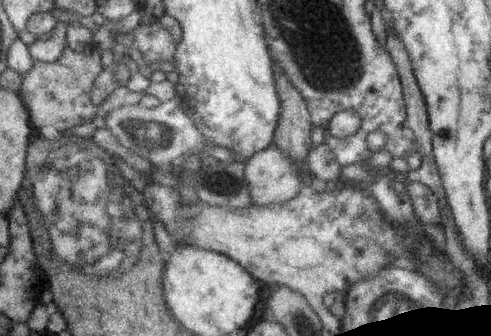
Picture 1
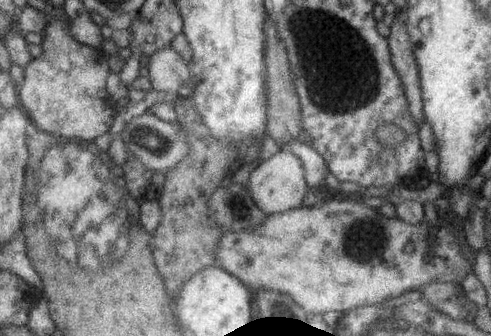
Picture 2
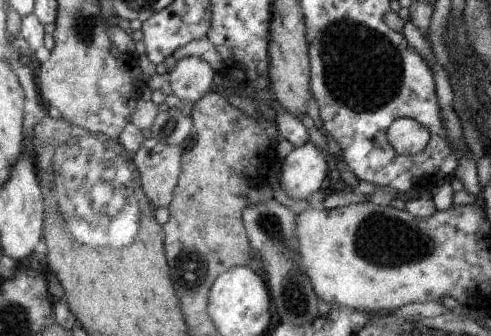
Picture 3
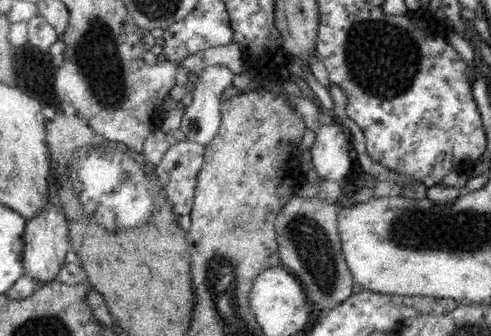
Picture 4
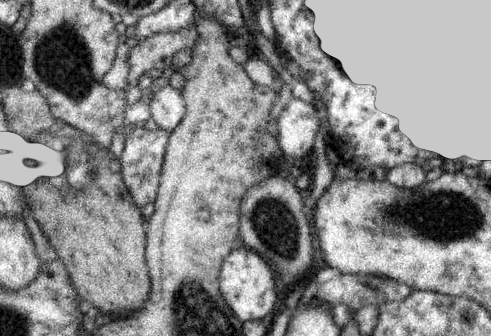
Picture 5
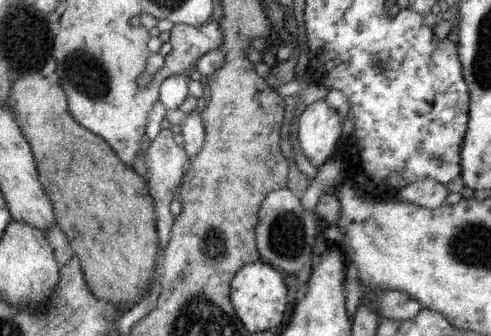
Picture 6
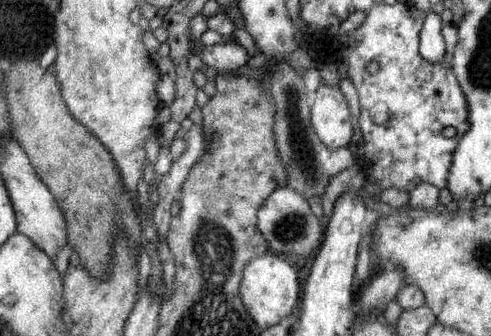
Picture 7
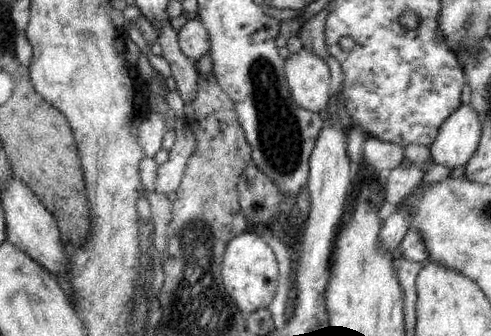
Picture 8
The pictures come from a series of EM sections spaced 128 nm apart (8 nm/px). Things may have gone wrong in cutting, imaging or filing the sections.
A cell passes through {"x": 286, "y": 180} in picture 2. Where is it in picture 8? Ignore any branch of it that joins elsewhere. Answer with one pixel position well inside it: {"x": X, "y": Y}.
{"x": 307, "y": 76}

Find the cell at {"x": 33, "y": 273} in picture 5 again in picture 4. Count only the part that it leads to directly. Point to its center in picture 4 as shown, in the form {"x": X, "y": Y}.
{"x": 46, "y": 241}

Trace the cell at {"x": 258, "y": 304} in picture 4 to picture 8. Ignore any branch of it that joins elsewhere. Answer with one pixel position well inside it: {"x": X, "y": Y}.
{"x": 248, "y": 269}

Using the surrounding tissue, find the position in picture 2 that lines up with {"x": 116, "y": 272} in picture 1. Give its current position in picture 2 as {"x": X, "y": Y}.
{"x": 109, "y": 281}

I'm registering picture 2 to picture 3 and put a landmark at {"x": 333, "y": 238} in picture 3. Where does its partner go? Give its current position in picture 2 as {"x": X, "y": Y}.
{"x": 319, "y": 238}

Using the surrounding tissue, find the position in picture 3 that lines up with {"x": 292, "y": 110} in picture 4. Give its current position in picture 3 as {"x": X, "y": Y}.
{"x": 275, "y": 113}

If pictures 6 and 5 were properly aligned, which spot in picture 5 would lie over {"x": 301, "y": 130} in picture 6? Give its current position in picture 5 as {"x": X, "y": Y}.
{"x": 288, "y": 113}

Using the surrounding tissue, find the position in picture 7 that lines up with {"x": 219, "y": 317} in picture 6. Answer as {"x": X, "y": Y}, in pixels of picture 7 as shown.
{"x": 228, "y": 317}

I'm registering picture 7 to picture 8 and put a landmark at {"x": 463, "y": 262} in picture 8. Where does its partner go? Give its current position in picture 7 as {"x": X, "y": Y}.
{"x": 475, "y": 310}

